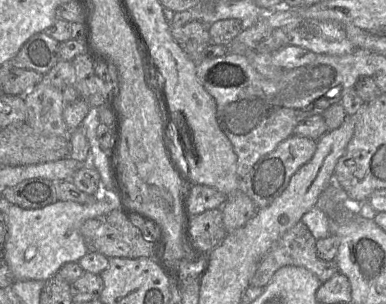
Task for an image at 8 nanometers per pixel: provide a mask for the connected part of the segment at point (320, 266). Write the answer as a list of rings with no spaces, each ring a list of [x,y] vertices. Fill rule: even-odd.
[[[301,221],[287,230],[261,258],[254,275],[250,279],[249,285],[253,287],[265,287],[270,282],[274,273],[284,266],[303,267],[312,272],[321,283],[326,282],[339,272],[335,261],[324,261],[318,257],[316,239]]]

